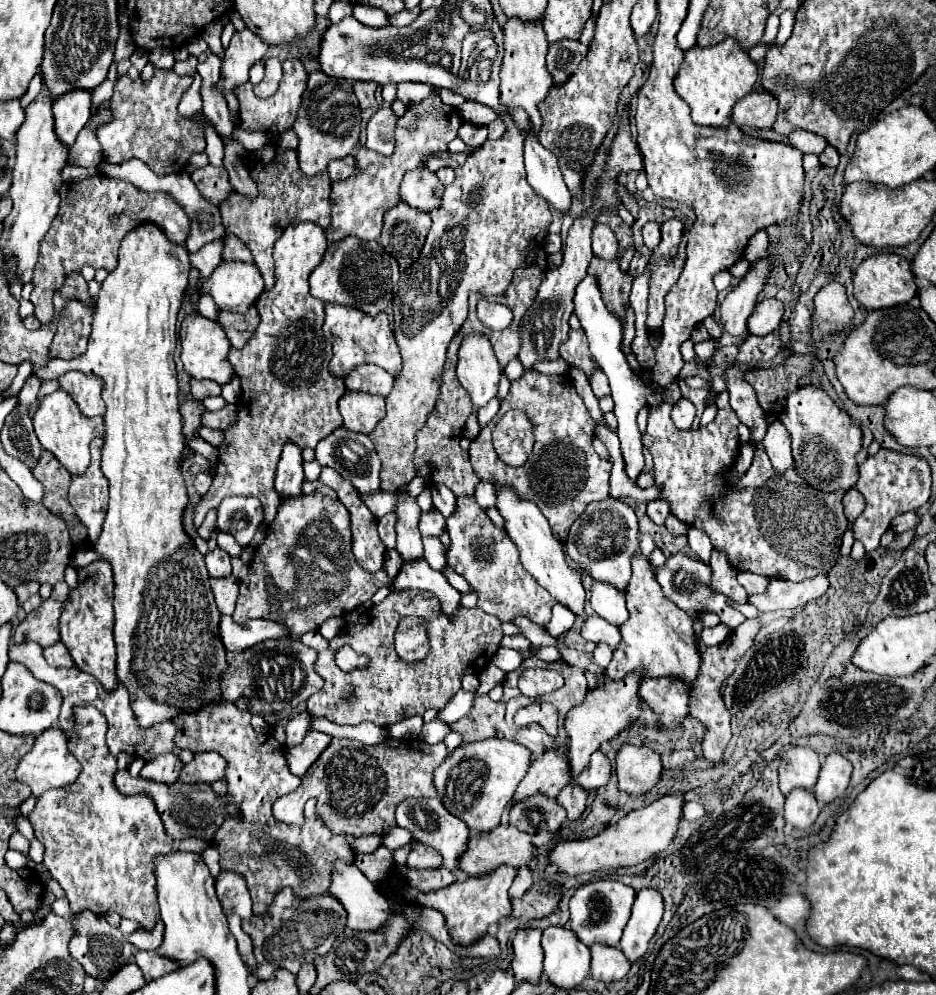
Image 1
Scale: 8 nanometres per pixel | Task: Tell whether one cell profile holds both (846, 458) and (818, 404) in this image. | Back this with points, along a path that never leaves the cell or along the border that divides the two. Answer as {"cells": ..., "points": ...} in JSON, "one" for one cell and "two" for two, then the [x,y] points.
{"cells":"one","points":[[828,430]]}

